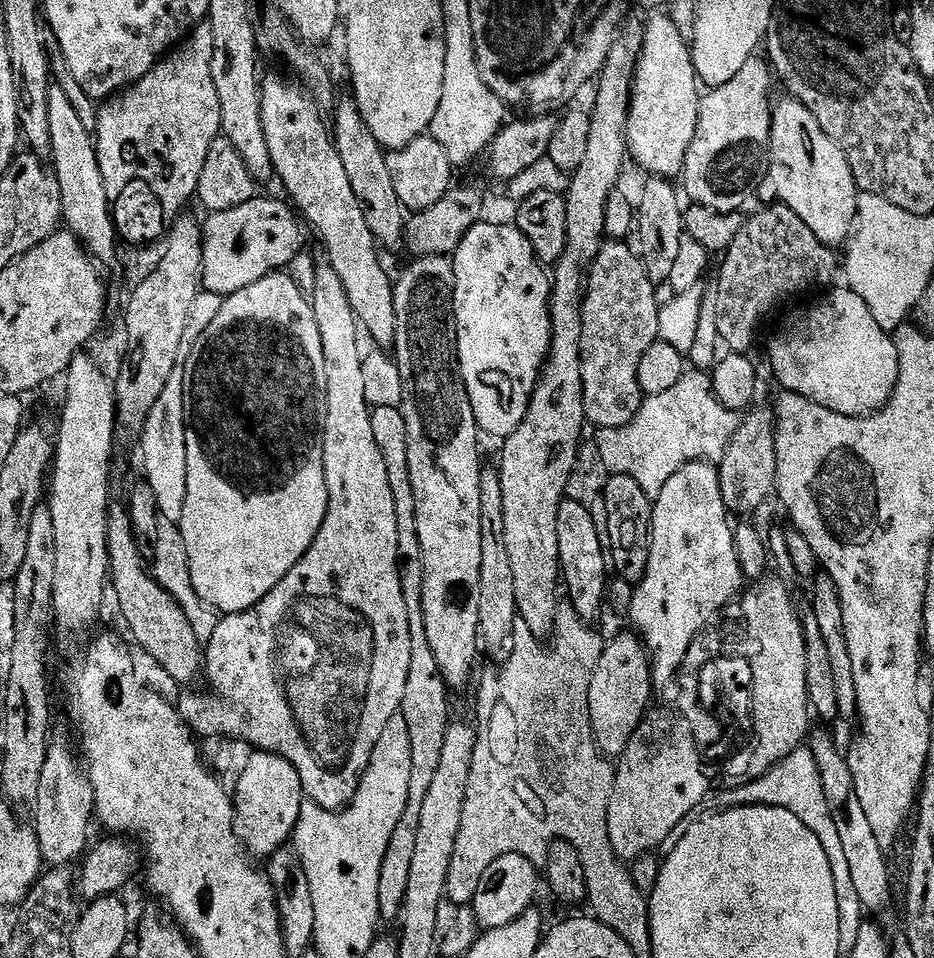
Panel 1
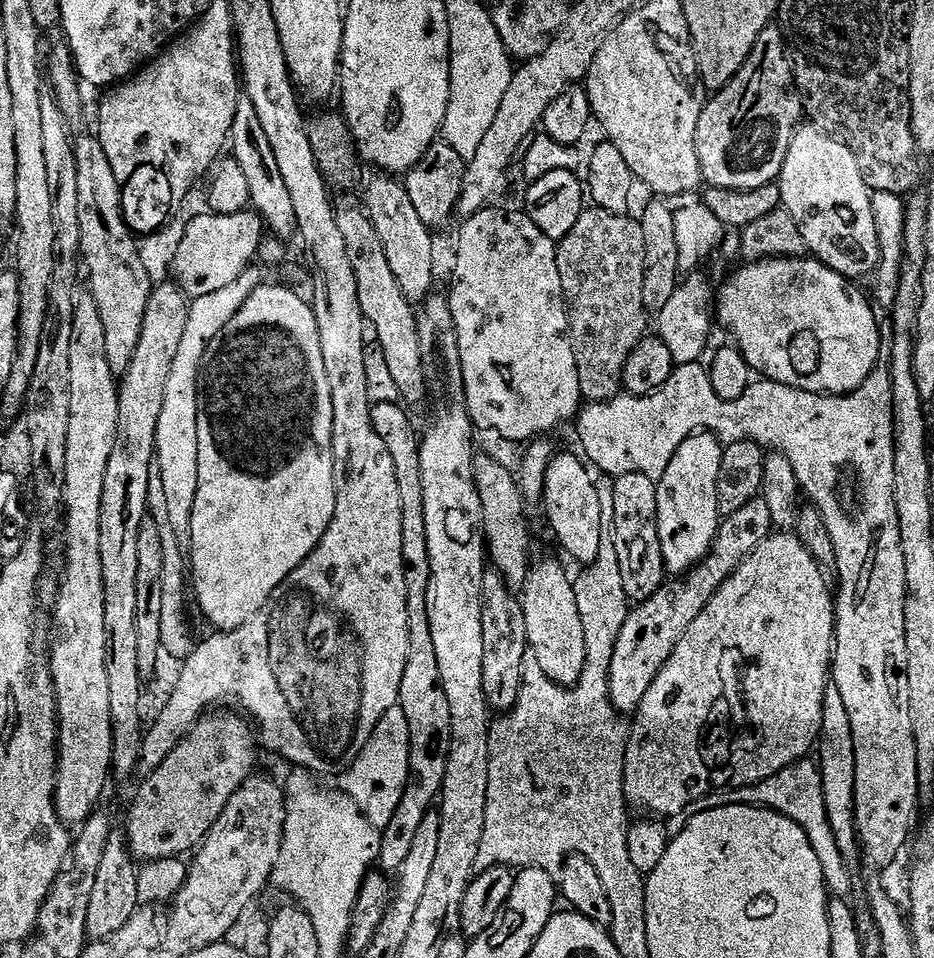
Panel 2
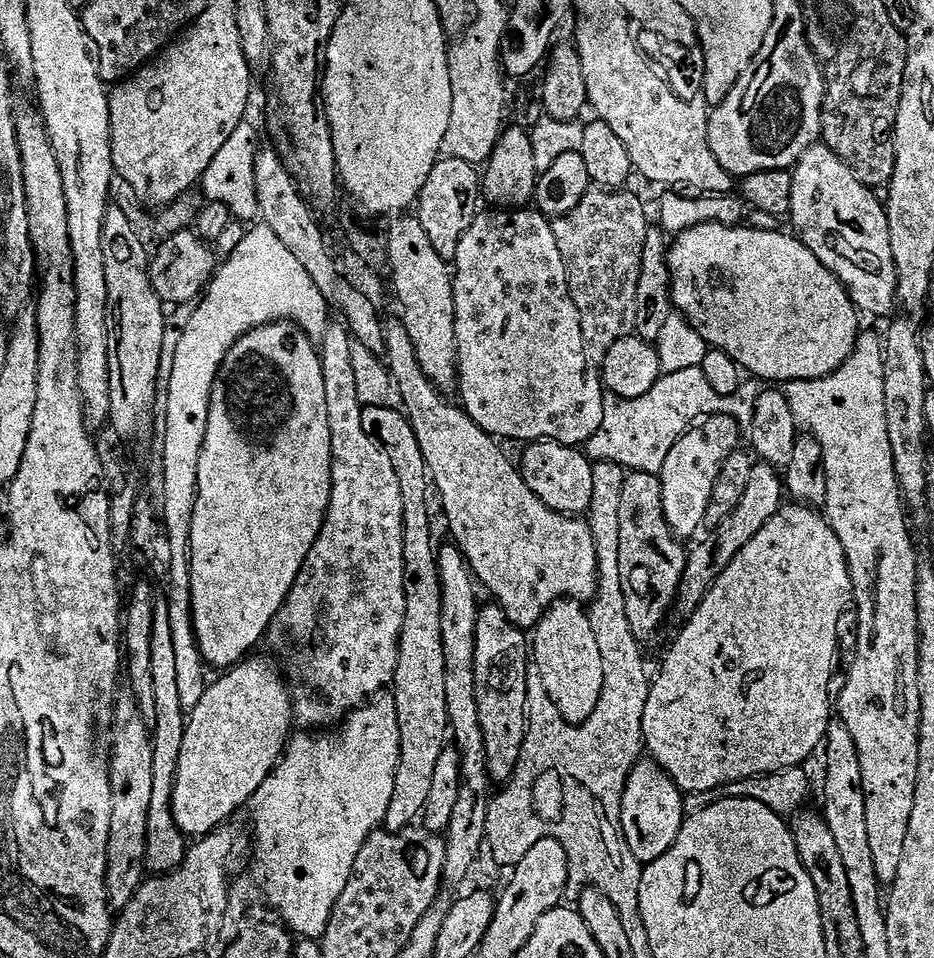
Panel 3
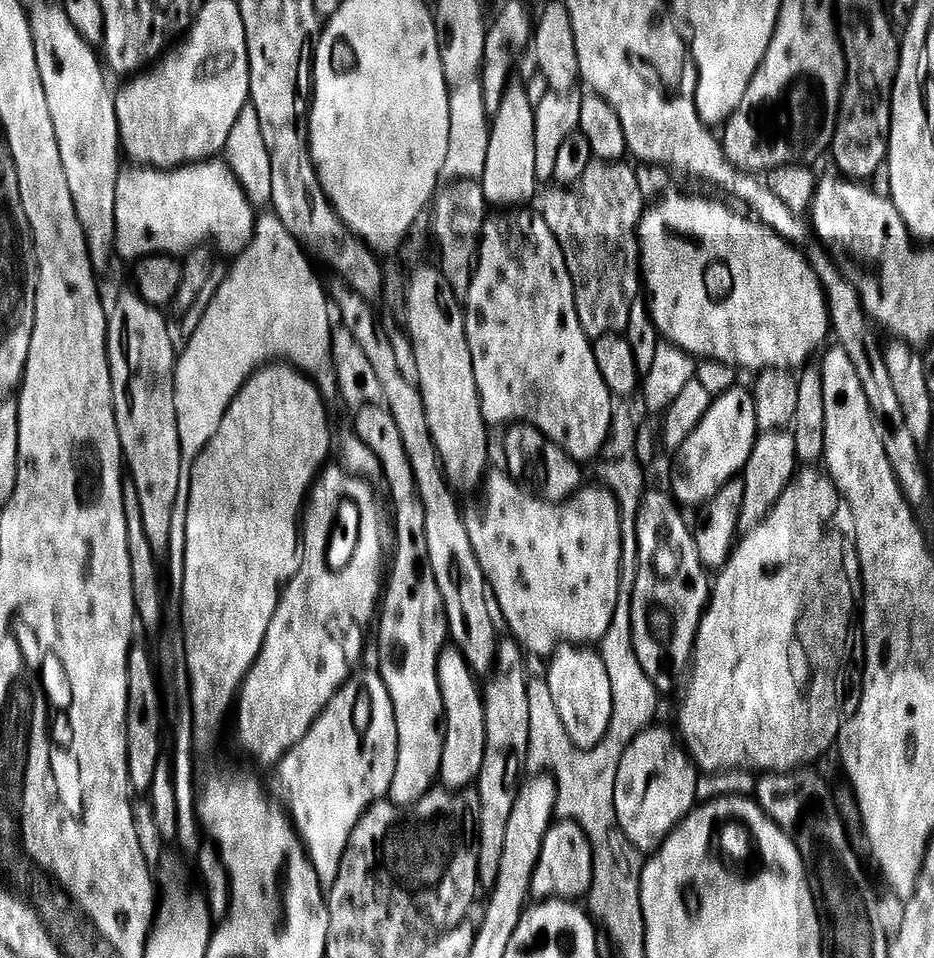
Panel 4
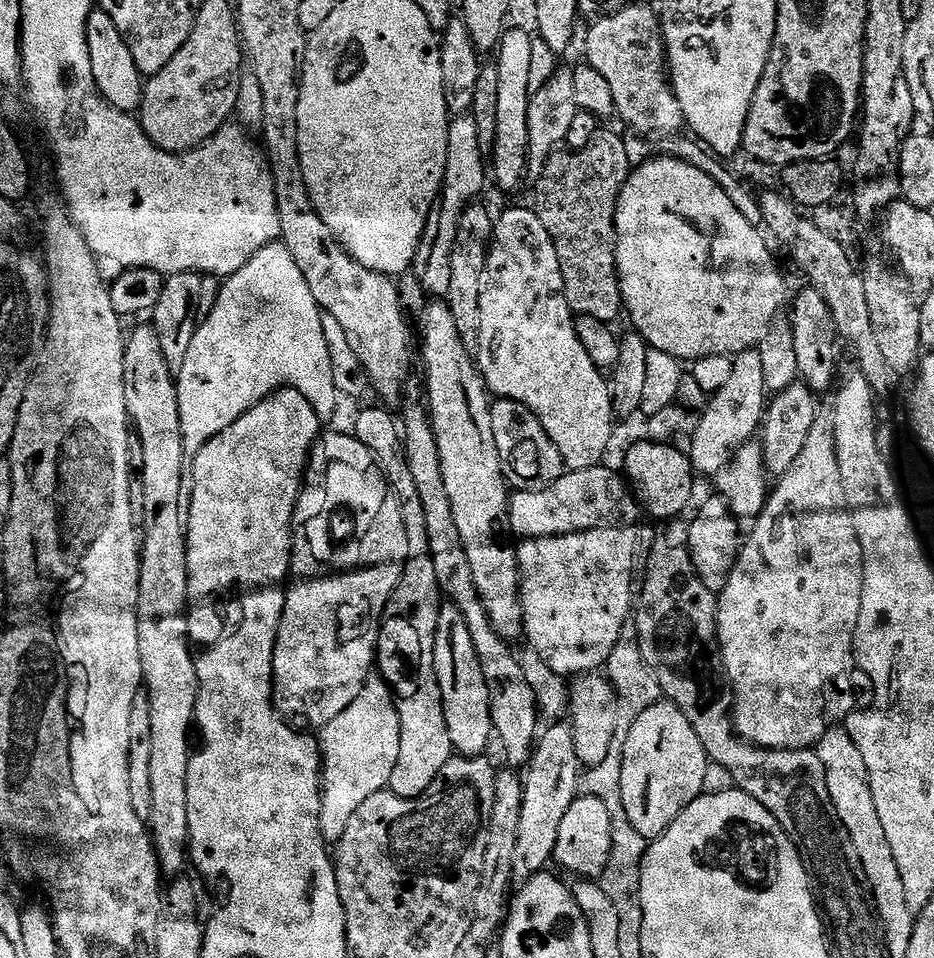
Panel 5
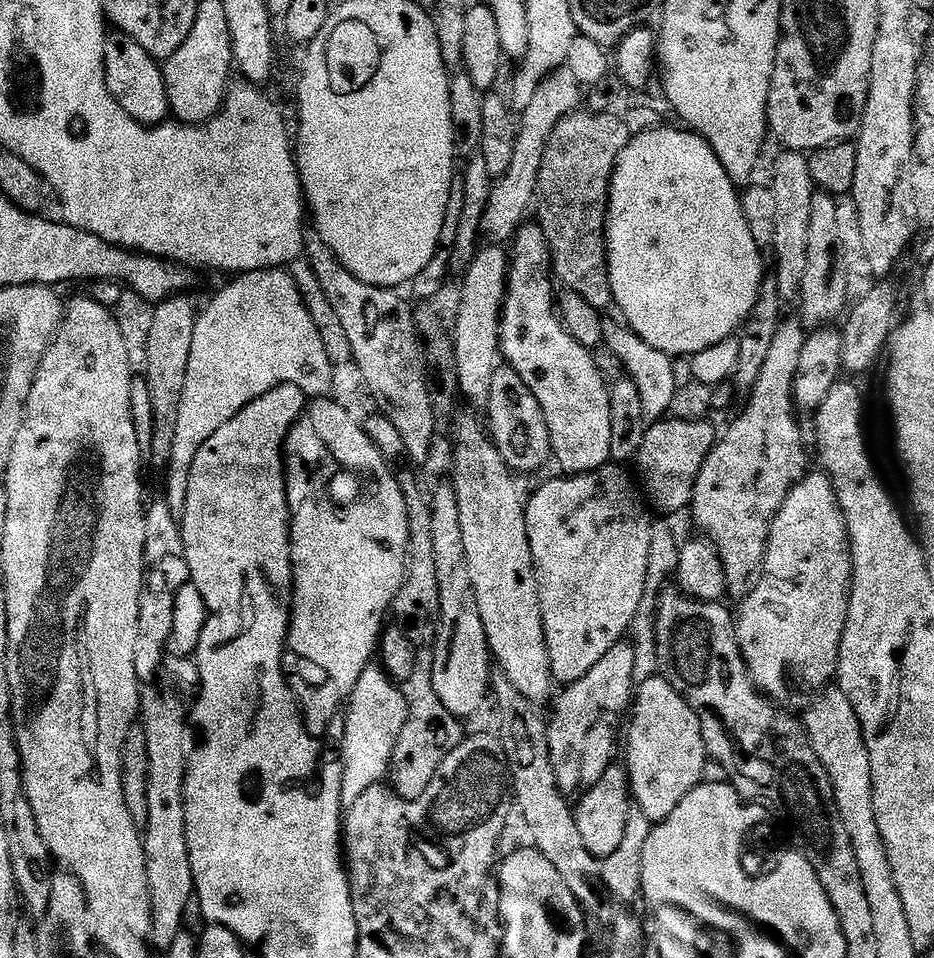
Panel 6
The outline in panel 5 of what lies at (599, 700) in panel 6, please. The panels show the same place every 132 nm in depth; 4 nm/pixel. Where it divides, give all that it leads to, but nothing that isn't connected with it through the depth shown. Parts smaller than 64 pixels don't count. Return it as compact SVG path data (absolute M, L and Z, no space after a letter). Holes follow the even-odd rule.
M552 722L548 729L539 733L534 745L532 759L523 773L524 801L522 816L518 822L518 840L514 845L512 879L523 882L529 876L537 876L549 867L552 851L558 838L558 826L566 818L566 810L576 801L582 788L582 765L574 750L574 734L564 722Z

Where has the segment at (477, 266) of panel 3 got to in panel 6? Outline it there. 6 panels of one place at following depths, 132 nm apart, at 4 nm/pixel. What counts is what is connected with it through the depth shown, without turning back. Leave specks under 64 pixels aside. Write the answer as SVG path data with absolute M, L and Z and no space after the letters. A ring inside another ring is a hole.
M524 222L510 244L508 292L500 315L500 351L542 406L555 463L560 463L568 474L593 472L612 460L610 384L607 379L604 381L592 357L595 355L574 342L564 329L554 292L552 296L552 275L552 253L548 251L546 234L539 223Z

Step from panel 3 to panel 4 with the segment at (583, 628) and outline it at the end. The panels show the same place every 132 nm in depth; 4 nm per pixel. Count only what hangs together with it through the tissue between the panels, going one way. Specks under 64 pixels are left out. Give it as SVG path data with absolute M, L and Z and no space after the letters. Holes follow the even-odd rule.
M561 646L552 653L546 664L546 679L550 691L557 702L562 722L565 723L566 734L579 748L591 749L602 742L610 727L611 710L613 706L610 676L606 674L605 662L599 663L595 656L581 655L578 646Z

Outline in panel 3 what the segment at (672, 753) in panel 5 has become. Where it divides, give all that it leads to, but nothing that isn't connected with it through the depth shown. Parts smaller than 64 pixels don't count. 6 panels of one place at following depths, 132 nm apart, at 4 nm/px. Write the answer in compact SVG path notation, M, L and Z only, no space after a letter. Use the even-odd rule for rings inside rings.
M640 770L629 774L626 790L622 794L620 828L624 831L624 840L628 848L641 865L653 864L678 838L681 826L684 825L685 793L663 771L648 772L643 776Z

